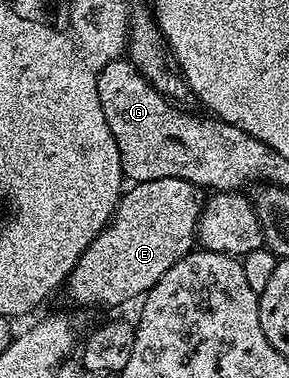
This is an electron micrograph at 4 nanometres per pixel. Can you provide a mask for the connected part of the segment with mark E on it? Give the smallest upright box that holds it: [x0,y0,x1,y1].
[65,178,205,306]

